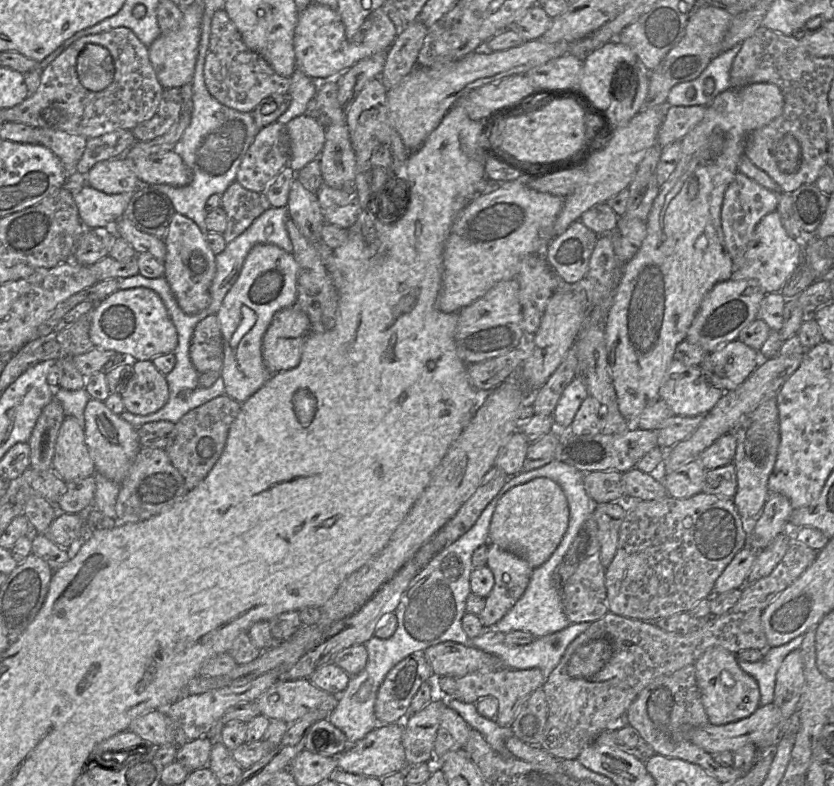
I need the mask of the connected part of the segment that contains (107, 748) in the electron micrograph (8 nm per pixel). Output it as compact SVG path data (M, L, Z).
M125 730L98 743L92 750L89 762L97 762L104 767L111 767L111 762L103 758L102 754L106 752L128 752L128 754L135 755L137 752L146 753L148 749L153 749L156 752L156 747L149 741L130 730Z

